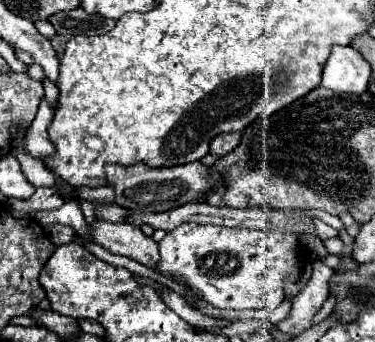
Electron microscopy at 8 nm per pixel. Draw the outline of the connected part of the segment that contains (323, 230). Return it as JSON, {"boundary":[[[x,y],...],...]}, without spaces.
{"boundary":[[[315,220],[313,226],[315,226],[315,232],[317,232],[317,238],[321,238],[321,240],[327,240],[327,238],[337,236],[337,230],[331,228],[331,226],[327,226],[327,224],[321,222],[321,220]]]}

